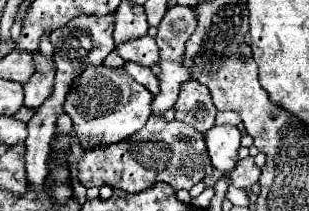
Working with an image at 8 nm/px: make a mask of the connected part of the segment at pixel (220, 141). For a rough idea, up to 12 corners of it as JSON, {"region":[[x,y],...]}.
{"region":[[231,125],[205,133],[213,167],[231,173],[239,159],[241,131]]}

